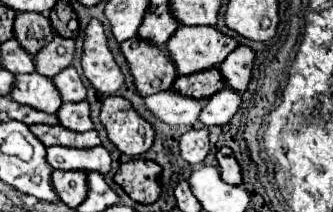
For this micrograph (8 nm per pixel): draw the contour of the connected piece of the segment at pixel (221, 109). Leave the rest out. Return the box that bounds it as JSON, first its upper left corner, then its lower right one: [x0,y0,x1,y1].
[200,88,242,126]

